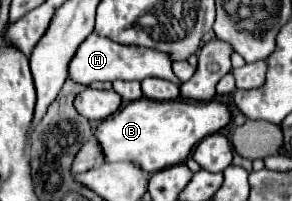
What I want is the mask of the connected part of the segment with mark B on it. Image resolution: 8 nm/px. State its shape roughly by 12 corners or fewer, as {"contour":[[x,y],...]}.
{"contour":[[137,99],[93,133],[105,161],[177,165],[229,123],[219,101]]}

